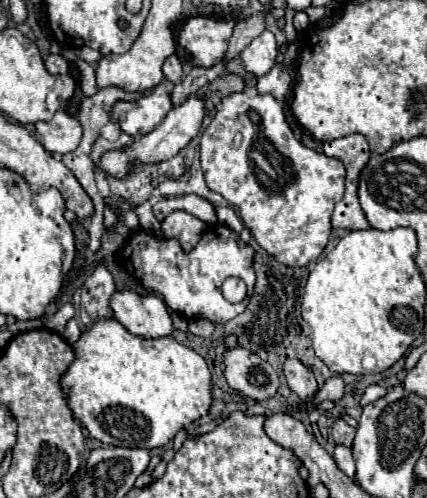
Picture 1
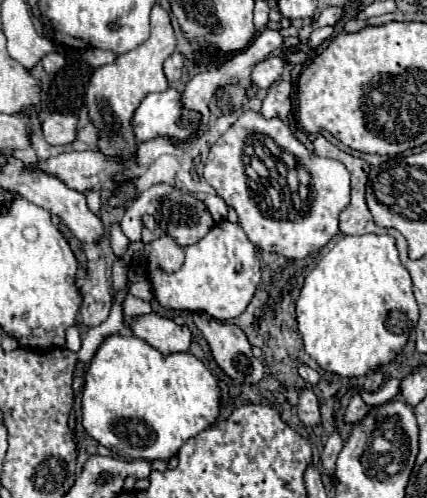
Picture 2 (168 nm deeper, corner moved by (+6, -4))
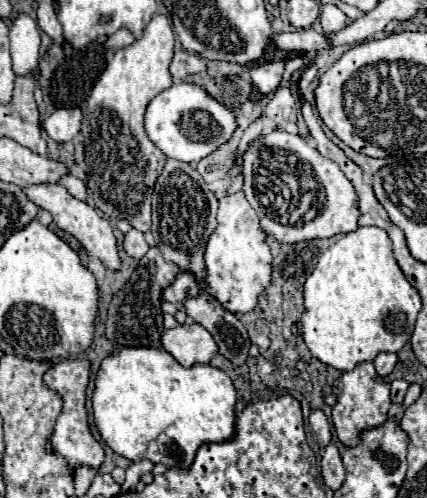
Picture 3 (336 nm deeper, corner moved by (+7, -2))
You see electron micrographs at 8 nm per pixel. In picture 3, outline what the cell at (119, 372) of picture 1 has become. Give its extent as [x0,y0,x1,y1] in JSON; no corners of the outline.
[92,347,236,469]

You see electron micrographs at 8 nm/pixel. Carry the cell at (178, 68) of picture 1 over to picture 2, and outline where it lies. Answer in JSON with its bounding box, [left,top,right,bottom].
[163,53,183,83]

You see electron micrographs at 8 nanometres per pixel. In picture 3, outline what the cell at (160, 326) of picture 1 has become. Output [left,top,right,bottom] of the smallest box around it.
[162,323,218,367]

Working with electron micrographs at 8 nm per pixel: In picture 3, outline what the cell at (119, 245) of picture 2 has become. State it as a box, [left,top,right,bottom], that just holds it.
[124,229,148,259]

